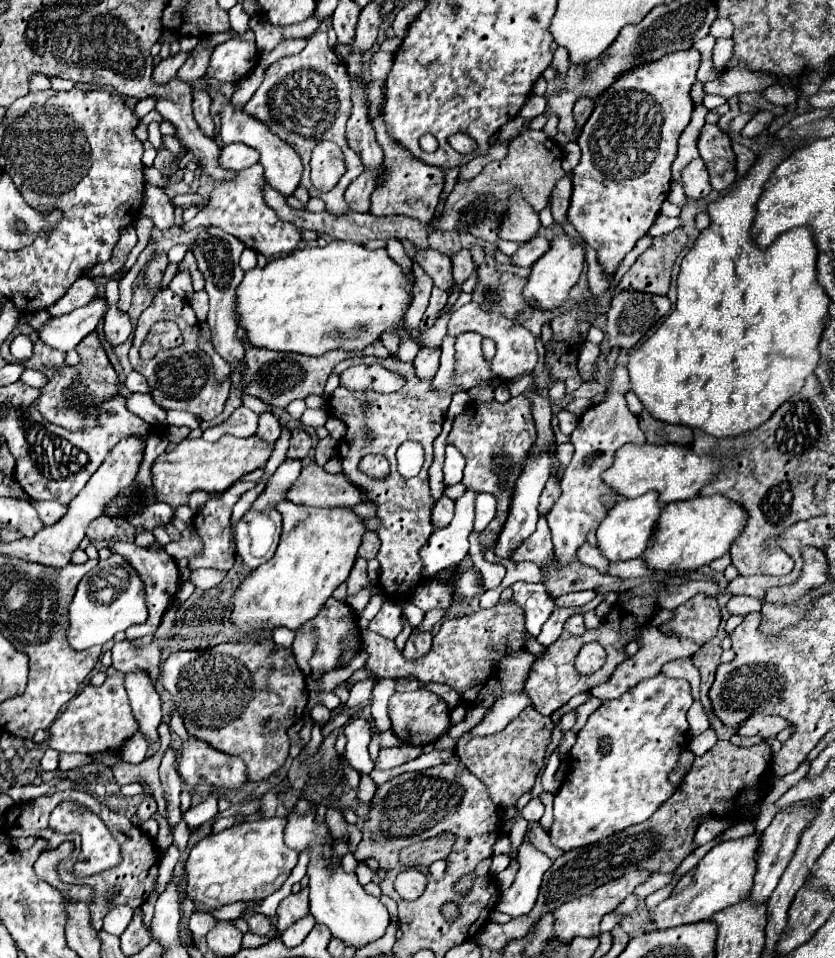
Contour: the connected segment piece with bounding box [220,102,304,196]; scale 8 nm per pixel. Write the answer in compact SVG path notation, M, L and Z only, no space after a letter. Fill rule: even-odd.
M230 102L222 106L220 116L222 116L222 130L220 130L222 142L224 144L242 142L242 144L246 144L250 148L256 148L260 152L260 164L264 166L264 176L266 176L268 184L272 188L276 188L278 192L282 192L282 196L292 196L294 190L300 184L302 170L304 170L298 152L294 148L290 148L290 144L280 140L276 134L272 134L268 128L264 128L264 124L260 120L254 120L244 110L234 110Z

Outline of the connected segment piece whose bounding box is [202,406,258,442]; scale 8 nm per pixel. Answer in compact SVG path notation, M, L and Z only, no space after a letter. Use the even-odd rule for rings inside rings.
M240 406L224 424L208 428L202 438L210 440L210 442L216 442L222 434L232 434L232 436L238 436L238 438L248 438L248 436L256 434L256 424L258 424L258 414L254 414L246 406Z

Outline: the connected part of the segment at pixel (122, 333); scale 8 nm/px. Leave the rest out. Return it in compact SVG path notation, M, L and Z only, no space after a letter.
M116 303L108 306L108 312L104 314L104 338L110 346L120 346L126 342L126 338L132 334L130 316L120 312Z

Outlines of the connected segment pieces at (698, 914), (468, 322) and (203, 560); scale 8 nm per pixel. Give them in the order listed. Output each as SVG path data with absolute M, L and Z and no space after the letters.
M750 834L740 840L726 840L718 846L714 846L696 866L694 870L694 882L692 886L684 888L678 894L672 894L670 898L662 900L658 906L648 910L648 922L638 932L648 932L648 924L652 922L656 930L666 930L682 924L694 924L710 920L716 912L734 906L750 896L750 888L756 874L756 852L758 846L758 834Z
M468 302L468 304L460 306L458 310L454 310L450 320L448 320L448 334L458 336L464 330L478 332L478 334L482 334L486 338L492 338L496 342L496 356L492 358L492 370L502 380L512 380L518 374L536 368L536 362L538 362L536 336L532 336L532 332L528 332L516 320L508 320L506 316L496 316L496 312L484 312L484 308L480 308L480 304Z
M240 482L240 484L232 484L220 498L212 498L206 502L206 506L202 508L202 522L200 526L194 526L196 534L200 536L200 540L204 542L204 550L202 554L188 558L188 568L190 570L198 570L198 568L232 568L234 566L234 558L236 558L236 550L232 548L232 532L230 532L230 516L232 516L232 506L236 504L236 500L248 492L250 488L254 488L254 482Z

